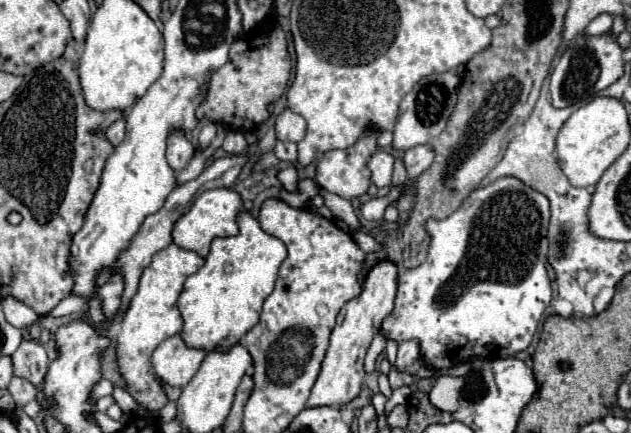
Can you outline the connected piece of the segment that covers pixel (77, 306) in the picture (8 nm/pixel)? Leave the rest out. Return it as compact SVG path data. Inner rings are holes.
M69 294L67 298L63 298L51 312L49 316L53 318L59 318L59 316L67 316L67 314L79 314L83 316L87 310L87 300L79 294Z

